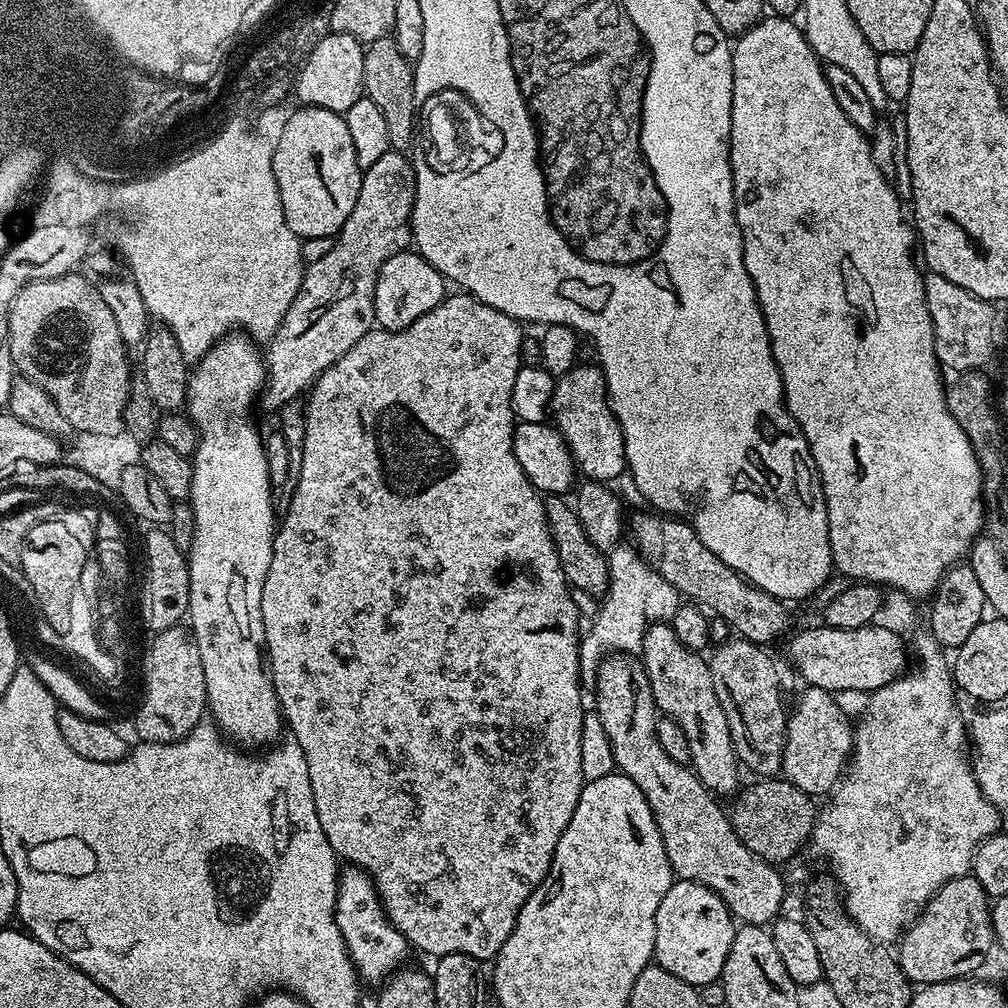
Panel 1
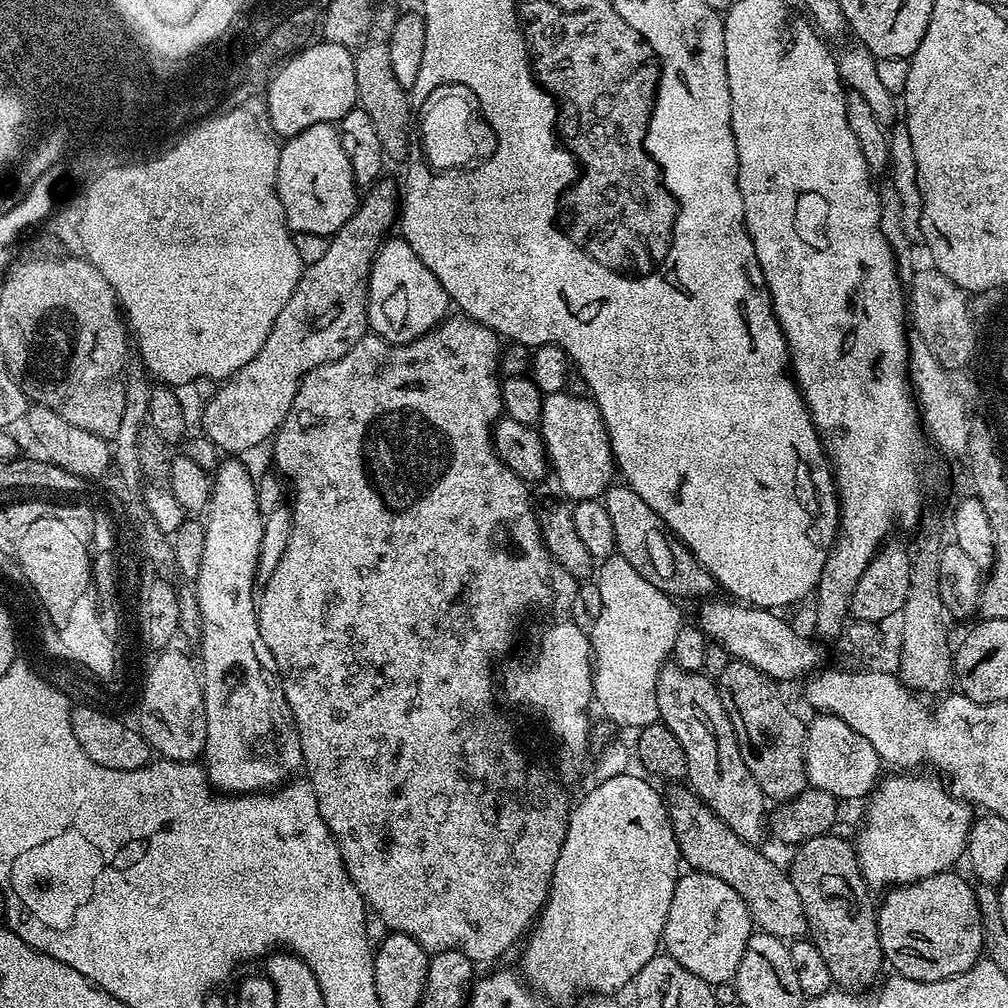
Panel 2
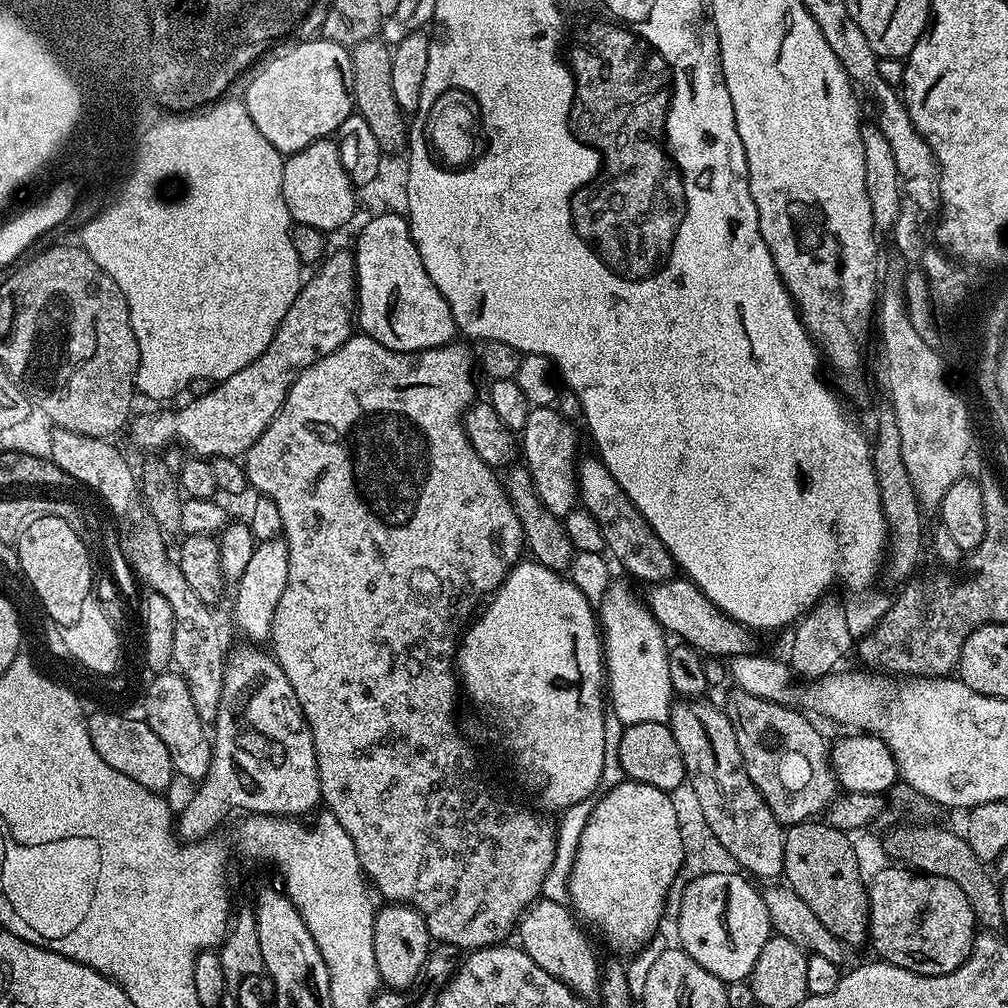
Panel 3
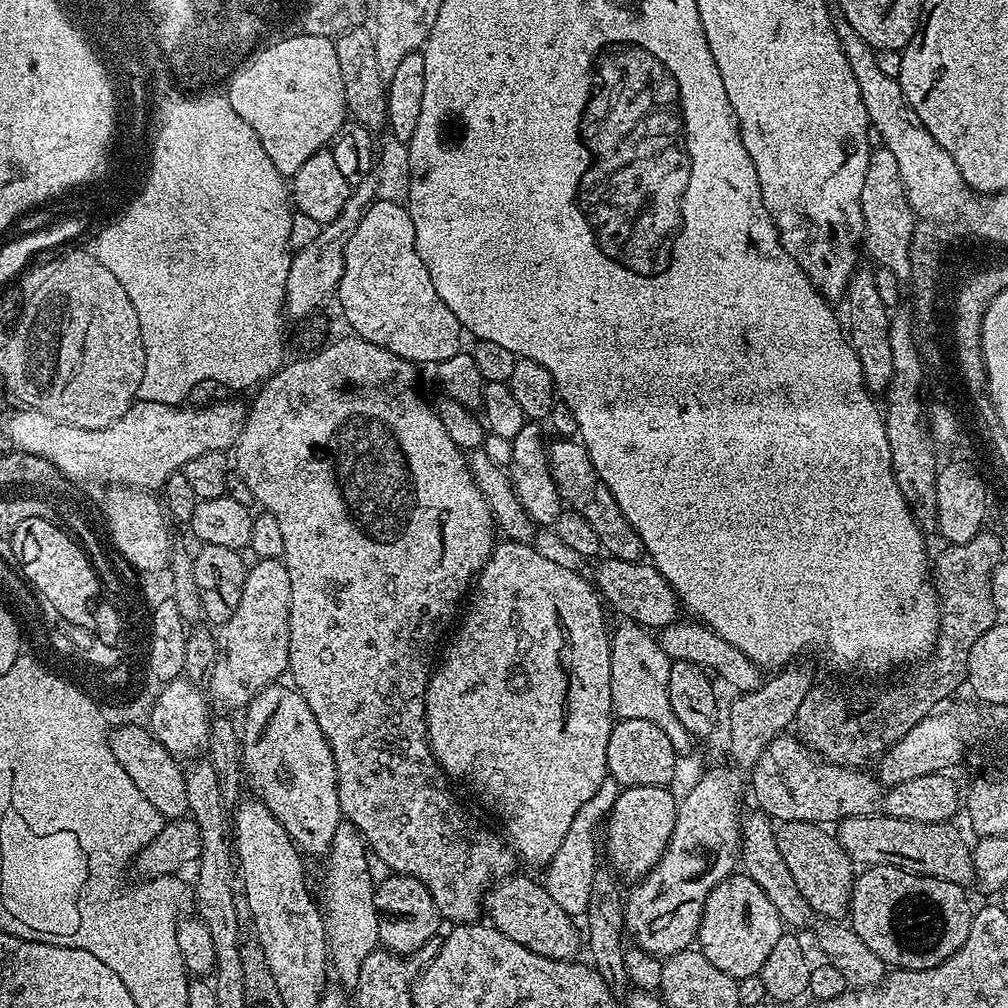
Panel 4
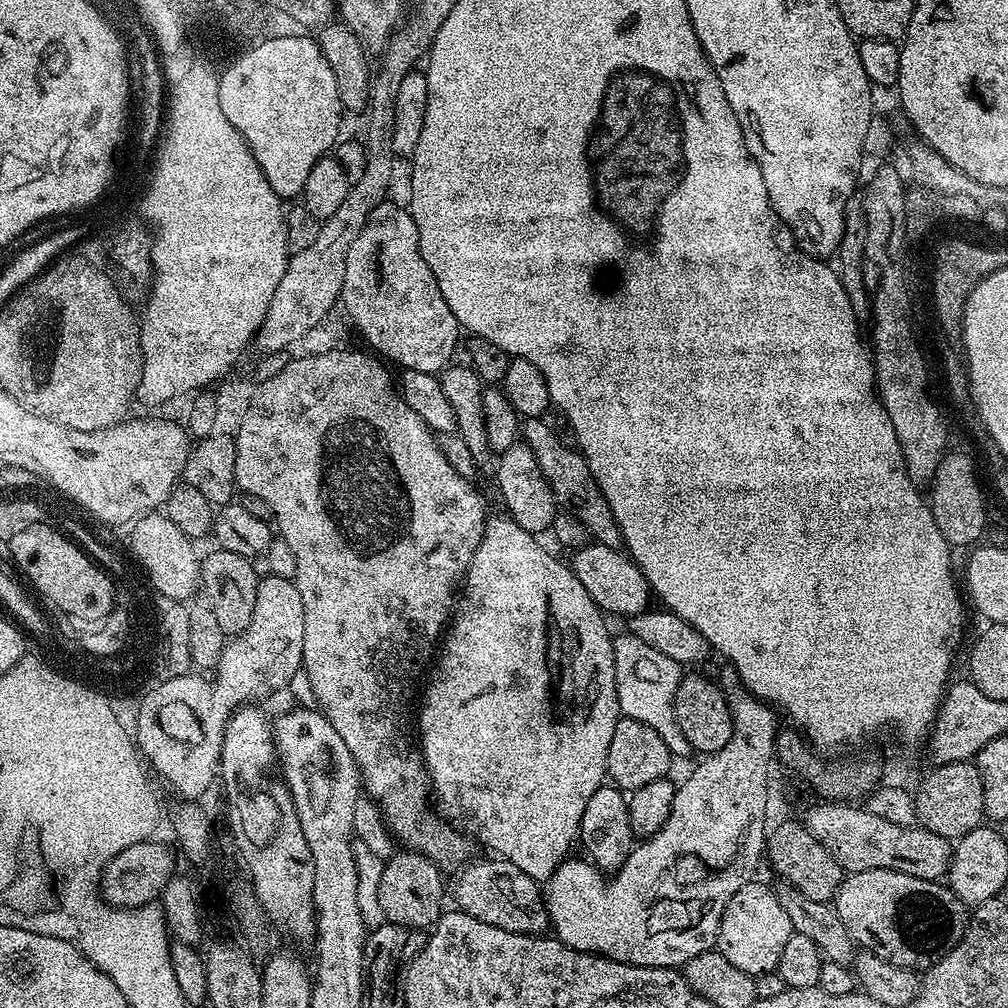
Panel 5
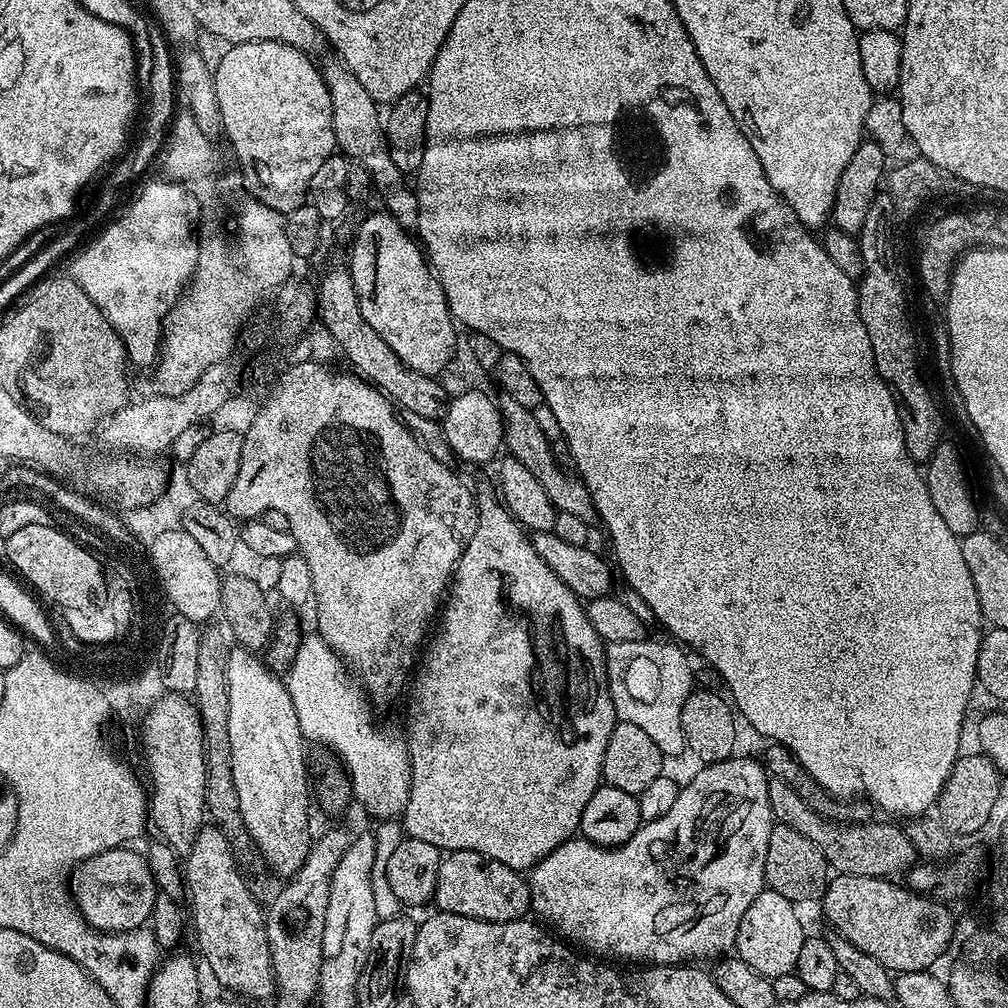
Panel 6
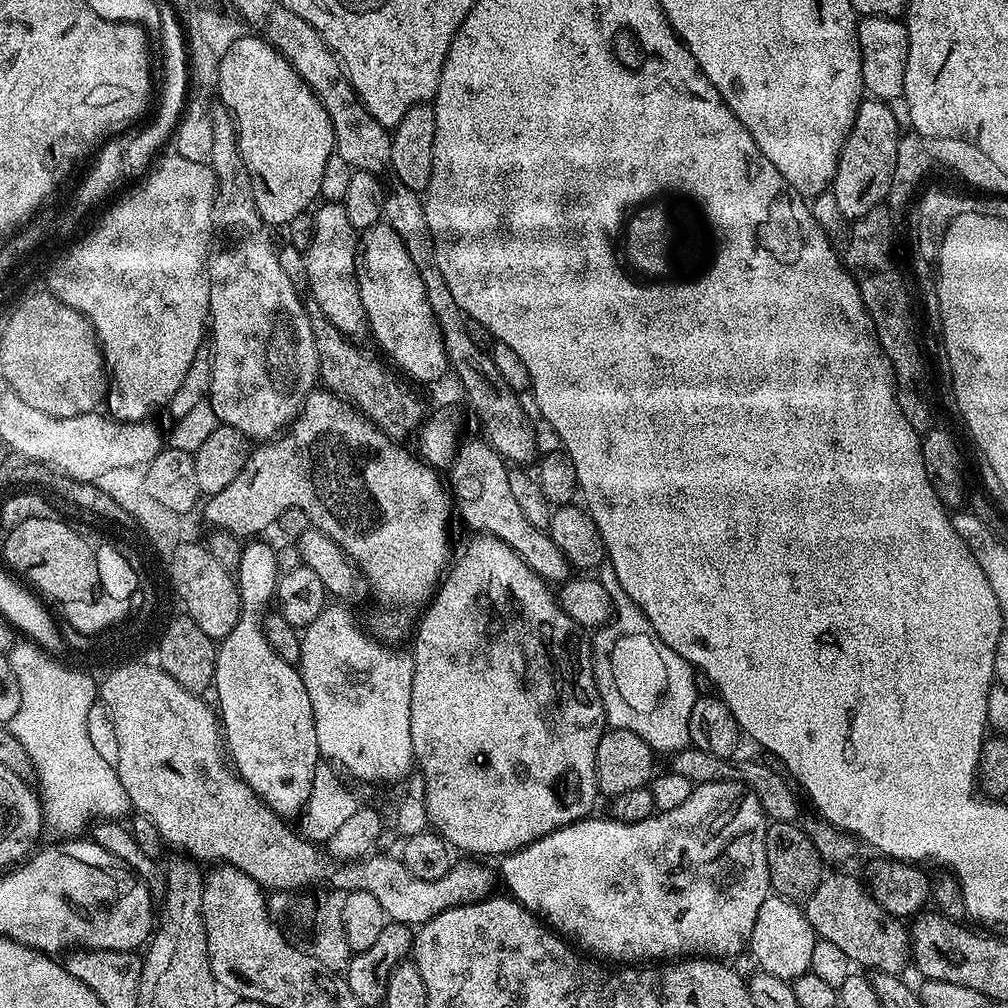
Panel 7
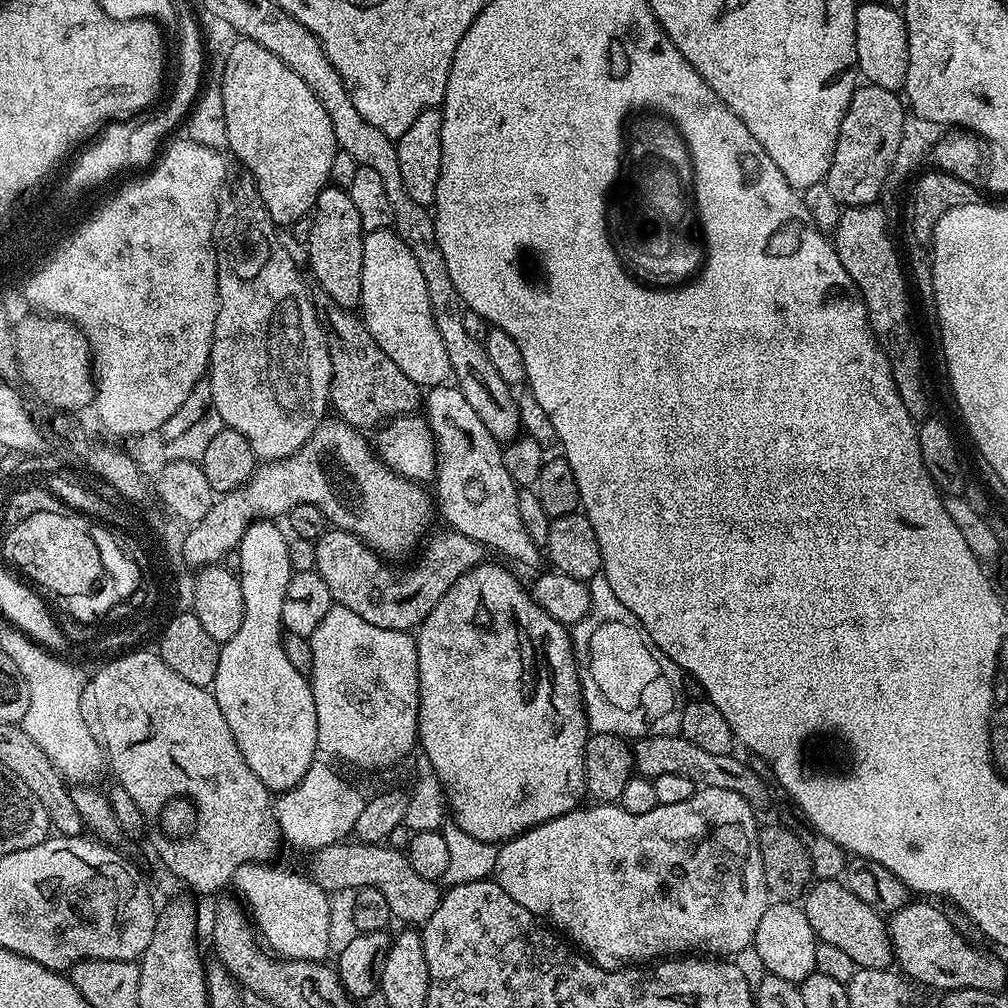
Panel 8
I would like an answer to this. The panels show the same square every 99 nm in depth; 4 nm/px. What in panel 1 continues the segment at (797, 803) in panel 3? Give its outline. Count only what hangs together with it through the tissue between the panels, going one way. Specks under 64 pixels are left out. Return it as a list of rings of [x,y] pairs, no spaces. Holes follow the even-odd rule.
[[[731,638],[716,648],[713,656],[707,657],[710,678],[714,678],[714,694],[722,702],[726,722],[732,731],[732,741],[736,744],[736,755],[743,767],[757,772],[757,777],[772,778],[781,771],[783,752],[787,742],[786,730],[789,717],[784,714],[784,700],[780,697],[780,672],[776,664],[767,656],[765,649],[758,644],[751,644],[743,638]]]

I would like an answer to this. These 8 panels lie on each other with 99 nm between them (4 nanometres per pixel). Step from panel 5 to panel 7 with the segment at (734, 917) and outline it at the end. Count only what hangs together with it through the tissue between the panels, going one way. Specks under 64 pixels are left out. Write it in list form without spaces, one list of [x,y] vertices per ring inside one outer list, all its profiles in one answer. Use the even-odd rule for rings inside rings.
[[[770,894],[758,909],[758,918],[754,918],[750,953],[760,963],[757,964],[759,971],[769,972],[791,982],[809,971],[810,954],[814,952],[817,939],[799,903],[788,900],[785,896]]]

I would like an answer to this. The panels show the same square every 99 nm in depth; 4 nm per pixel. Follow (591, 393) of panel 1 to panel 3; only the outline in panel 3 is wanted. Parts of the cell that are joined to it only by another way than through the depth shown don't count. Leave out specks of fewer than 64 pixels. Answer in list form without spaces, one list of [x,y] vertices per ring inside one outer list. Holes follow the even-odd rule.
[[[552,406],[532,408],[526,418],[524,431],[519,433],[518,448],[522,453],[523,467],[527,468],[532,479],[536,497],[540,499],[542,506],[546,506],[546,510],[550,510],[550,514],[563,518],[578,504],[576,447],[580,440],[576,437],[575,426],[566,417],[559,416],[556,410]]]

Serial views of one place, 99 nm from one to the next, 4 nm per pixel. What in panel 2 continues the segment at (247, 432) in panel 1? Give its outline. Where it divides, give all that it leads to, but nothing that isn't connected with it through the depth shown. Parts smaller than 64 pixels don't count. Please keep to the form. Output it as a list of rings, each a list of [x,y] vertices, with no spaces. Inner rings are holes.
[[[225,459],[215,469],[212,476],[212,496],[206,509],[207,516],[208,520],[203,521],[206,543],[202,549],[202,570],[198,570],[194,581],[201,618],[198,662],[202,667],[206,714],[206,746],[202,753],[202,764],[206,769],[209,785],[217,793],[264,794],[289,783],[303,769],[304,759],[294,714],[286,702],[284,691],[278,687],[276,663],[266,642],[262,642],[256,617],[256,563],[262,541],[264,516],[256,501],[256,491],[250,474],[239,459]]]

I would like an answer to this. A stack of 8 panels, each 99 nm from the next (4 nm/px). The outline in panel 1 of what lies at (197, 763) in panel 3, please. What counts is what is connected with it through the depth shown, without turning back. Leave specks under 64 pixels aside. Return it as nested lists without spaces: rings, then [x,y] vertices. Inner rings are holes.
[[[187,627],[160,636],[149,657],[148,696],[140,713],[139,727],[143,736],[149,738],[150,744],[169,744],[190,735],[194,726],[205,719],[208,706],[206,694],[206,674],[202,674],[202,658],[198,654],[198,642]]]

